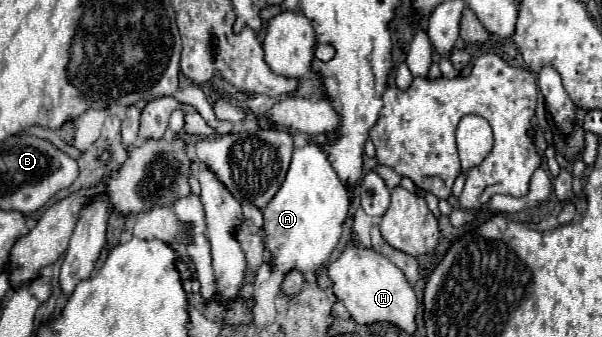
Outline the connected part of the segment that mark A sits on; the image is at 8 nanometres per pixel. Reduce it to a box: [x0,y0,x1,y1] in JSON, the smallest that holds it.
[263,143,349,275]

